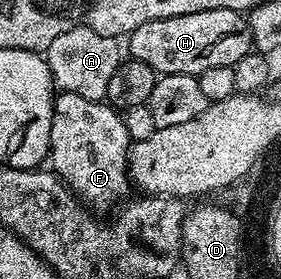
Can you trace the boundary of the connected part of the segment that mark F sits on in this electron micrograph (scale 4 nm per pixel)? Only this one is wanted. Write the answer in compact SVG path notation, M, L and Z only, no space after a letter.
M61 92L54 97L48 161L53 173L84 205L97 212L112 211L130 197L130 145L124 117L112 106L104 101L87 100L87 96L78 94Z

